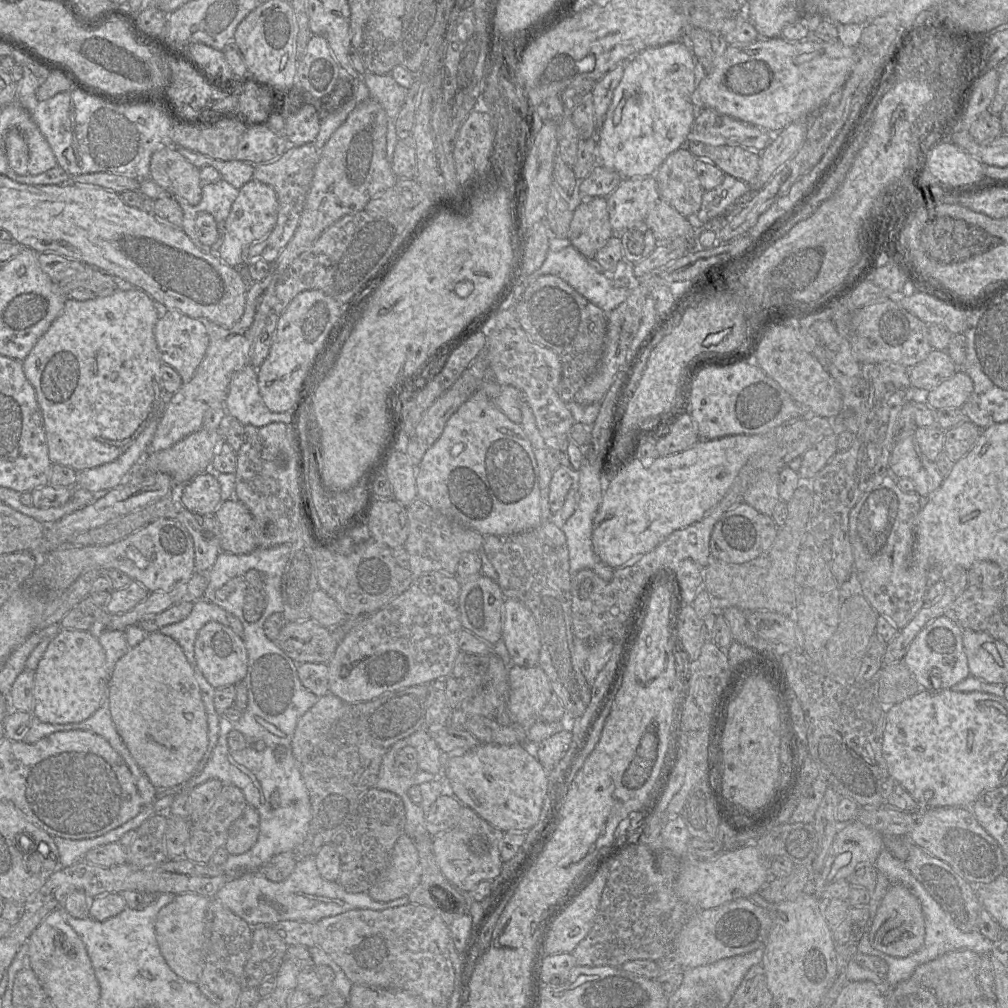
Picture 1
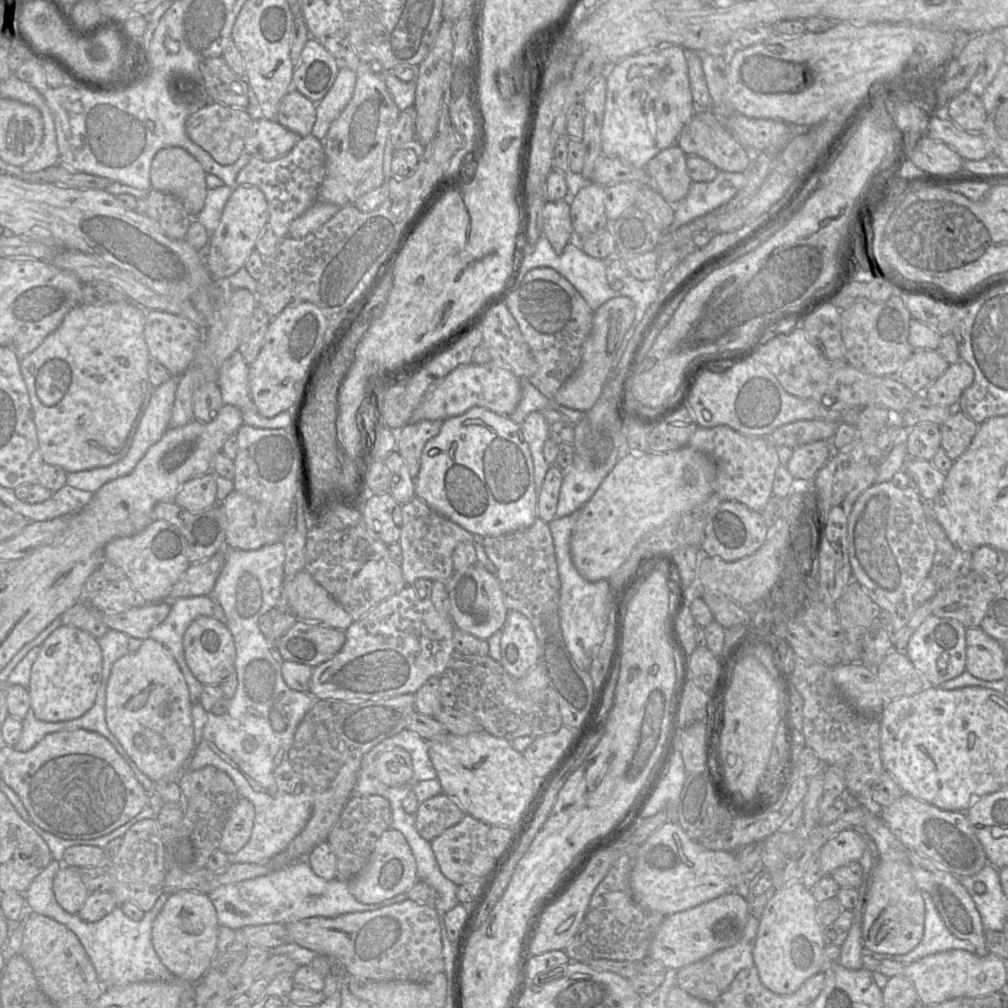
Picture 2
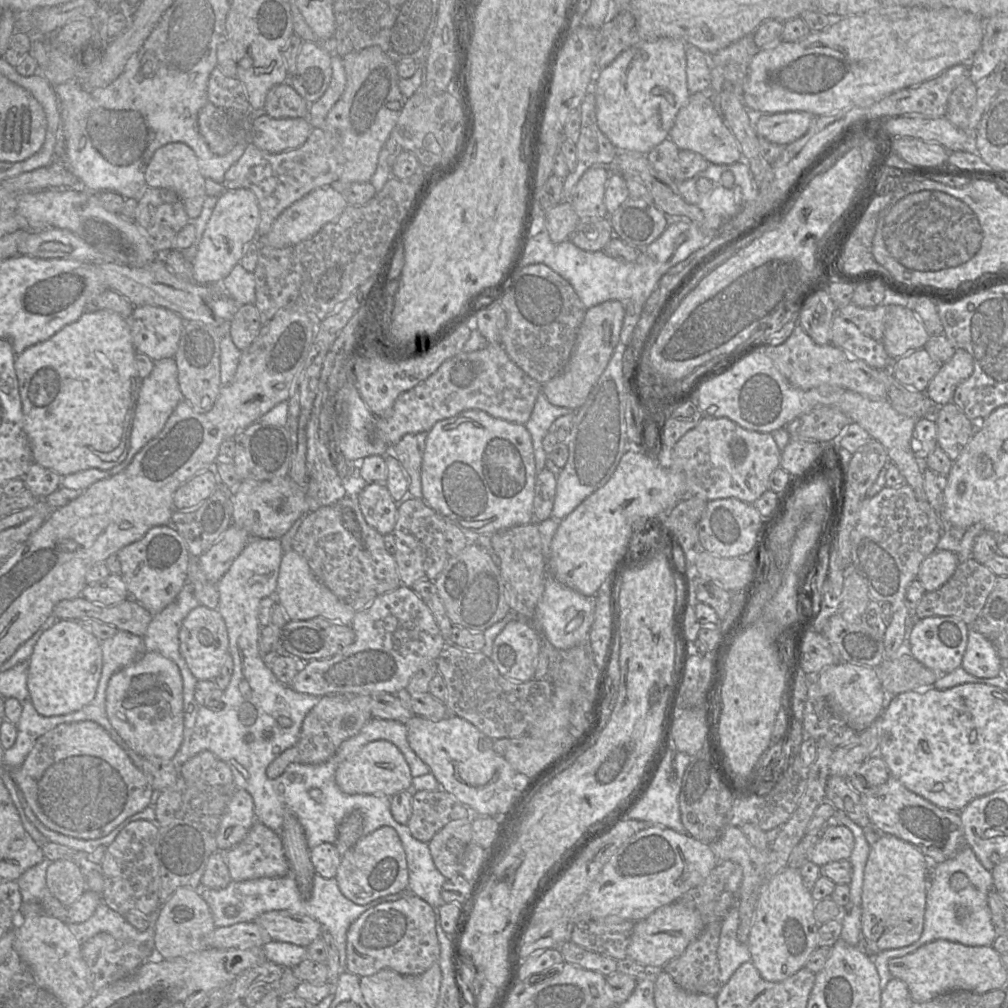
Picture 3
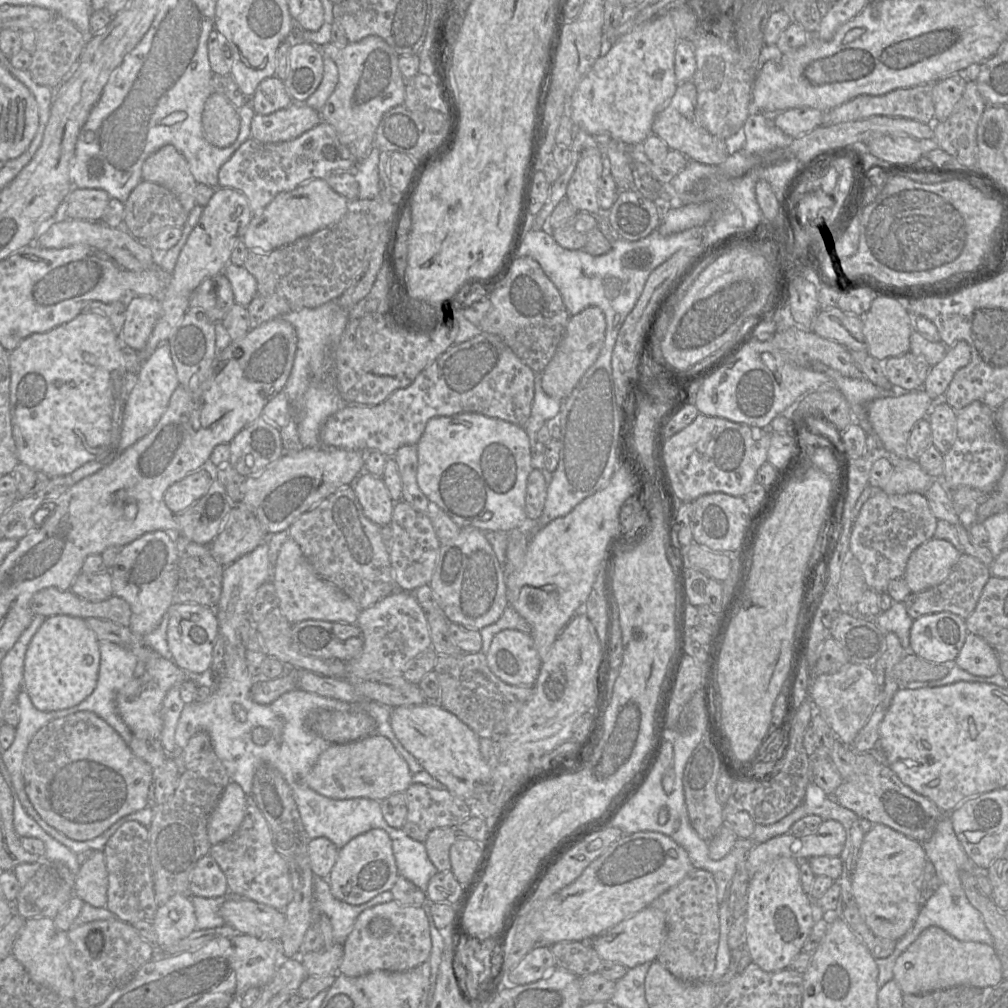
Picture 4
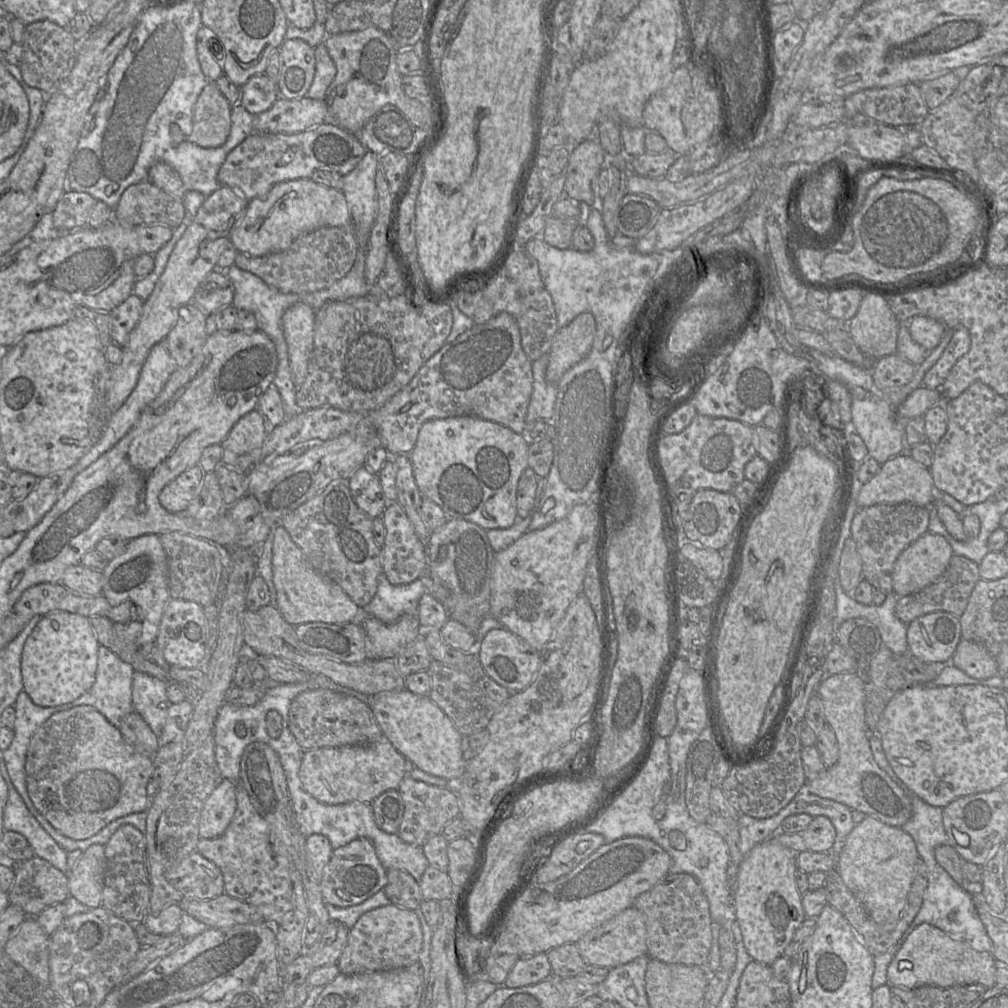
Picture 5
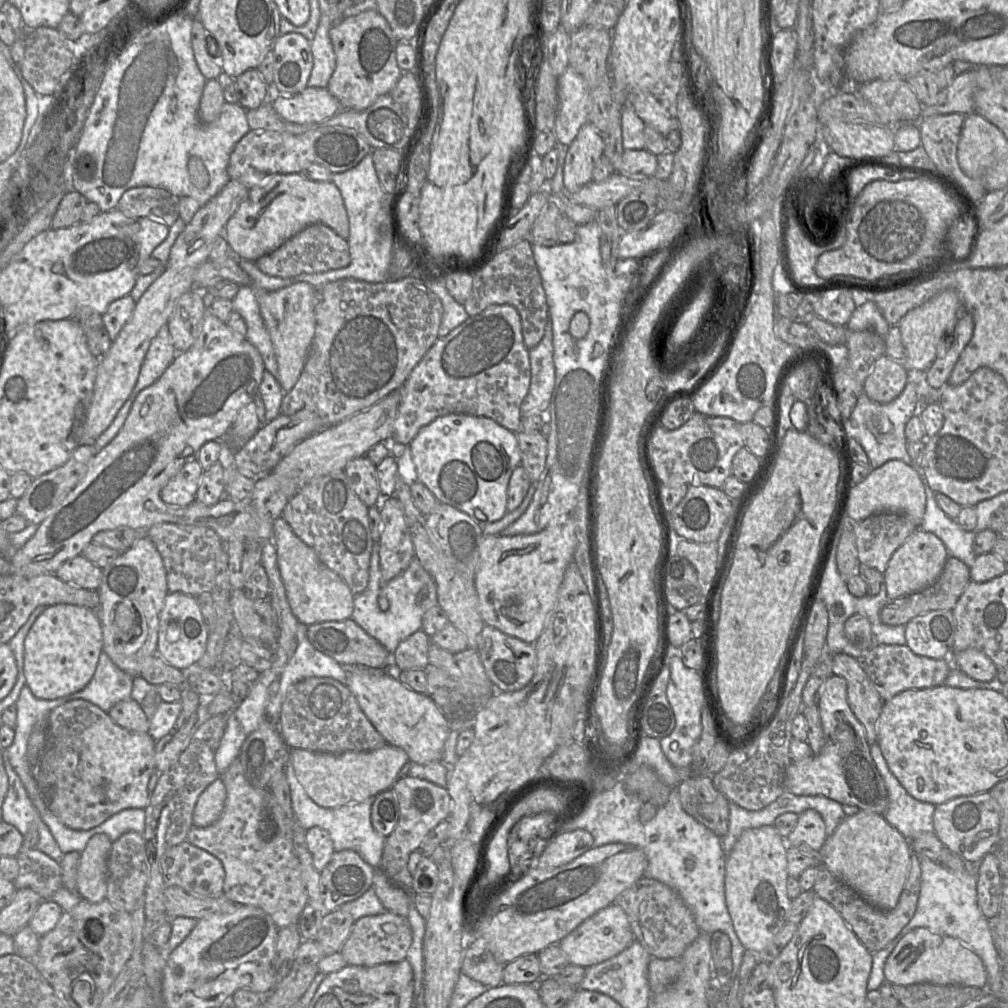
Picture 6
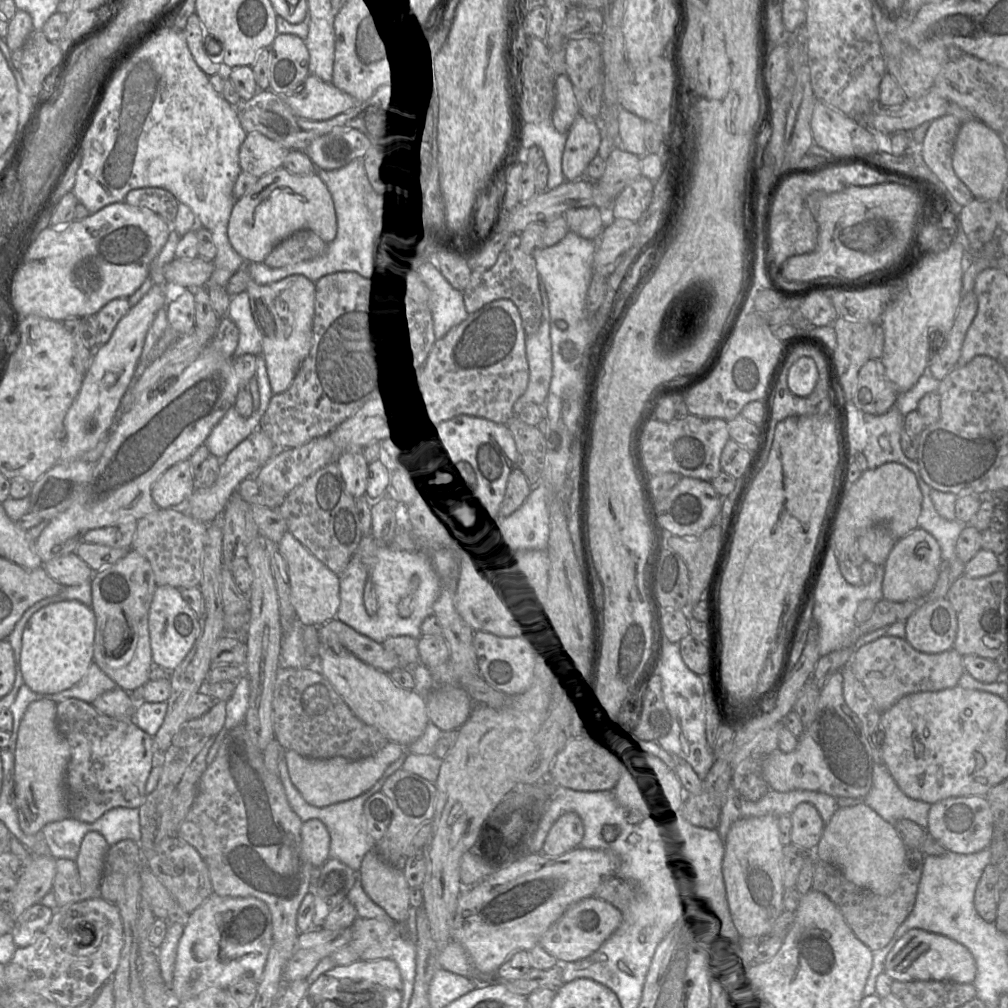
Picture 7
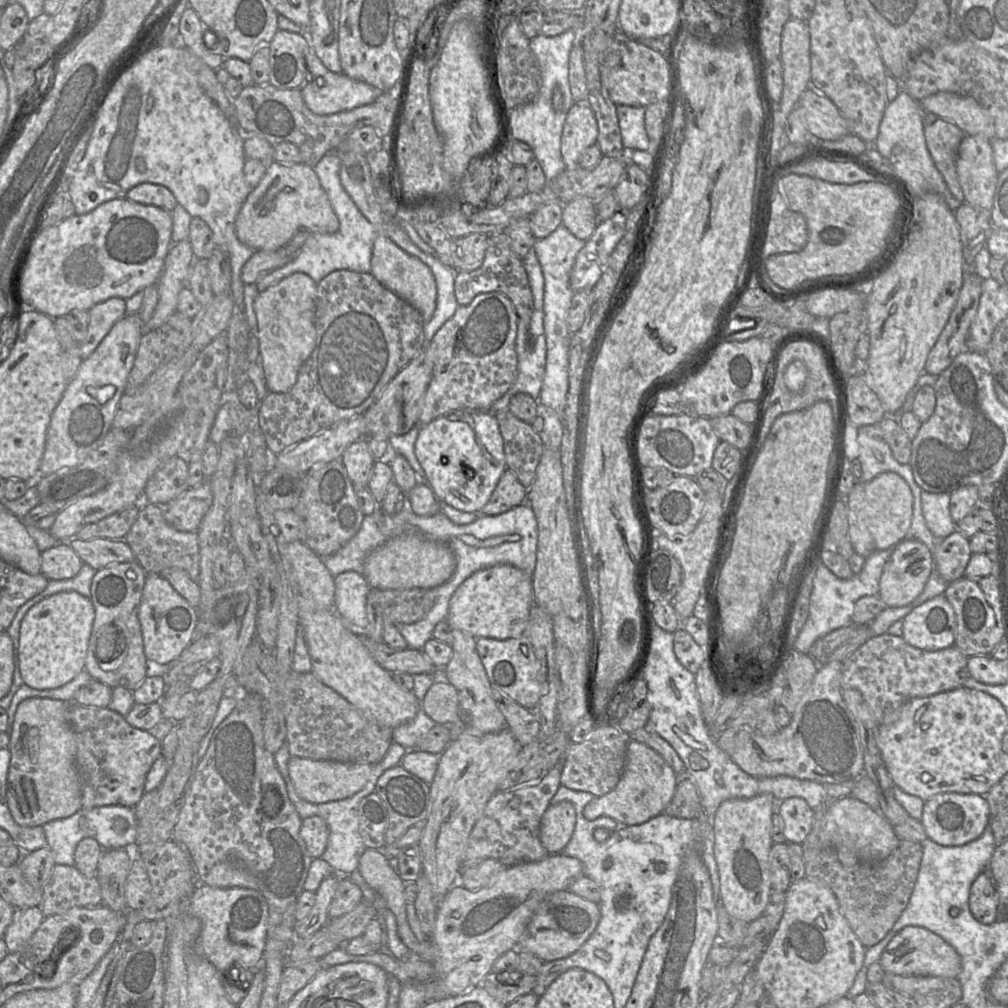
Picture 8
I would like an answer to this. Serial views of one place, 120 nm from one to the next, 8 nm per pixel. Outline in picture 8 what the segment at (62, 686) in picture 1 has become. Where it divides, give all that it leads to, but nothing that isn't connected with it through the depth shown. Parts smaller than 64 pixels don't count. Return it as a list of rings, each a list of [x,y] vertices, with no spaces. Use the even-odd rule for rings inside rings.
[[[75,591],[48,596],[32,606],[21,621],[18,661],[23,684],[37,690],[61,687],[85,669],[95,617],[90,598]]]

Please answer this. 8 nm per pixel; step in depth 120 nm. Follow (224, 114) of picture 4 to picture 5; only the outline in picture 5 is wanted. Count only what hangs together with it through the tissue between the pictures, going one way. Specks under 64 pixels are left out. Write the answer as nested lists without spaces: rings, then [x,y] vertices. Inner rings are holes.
[[[208,81],[194,107],[189,141],[204,148],[223,145],[231,130],[231,109],[215,82]]]

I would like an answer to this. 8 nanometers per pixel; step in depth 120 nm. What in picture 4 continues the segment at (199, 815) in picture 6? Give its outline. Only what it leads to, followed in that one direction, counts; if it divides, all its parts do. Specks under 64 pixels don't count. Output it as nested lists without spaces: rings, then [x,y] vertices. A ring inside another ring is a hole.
[[[230,781],[209,819],[208,838],[211,845],[227,840],[237,831],[244,819],[246,806],[243,789]]]

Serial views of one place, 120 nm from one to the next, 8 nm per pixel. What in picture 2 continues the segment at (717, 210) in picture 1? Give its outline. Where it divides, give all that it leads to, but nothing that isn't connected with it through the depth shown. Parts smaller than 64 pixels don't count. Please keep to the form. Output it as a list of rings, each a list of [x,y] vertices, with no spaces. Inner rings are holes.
[[[719,171],[711,182],[692,182],[684,199],[674,206],[673,227],[688,224],[731,200],[744,186],[744,172]]]

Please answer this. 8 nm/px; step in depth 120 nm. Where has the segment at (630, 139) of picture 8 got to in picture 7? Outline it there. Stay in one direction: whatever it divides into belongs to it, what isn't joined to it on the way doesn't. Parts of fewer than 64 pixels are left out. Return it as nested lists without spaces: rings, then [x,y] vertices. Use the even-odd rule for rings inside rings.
[[[619,108],[620,145],[624,150],[640,157],[647,154],[644,143],[644,122],[642,118],[625,108]]]

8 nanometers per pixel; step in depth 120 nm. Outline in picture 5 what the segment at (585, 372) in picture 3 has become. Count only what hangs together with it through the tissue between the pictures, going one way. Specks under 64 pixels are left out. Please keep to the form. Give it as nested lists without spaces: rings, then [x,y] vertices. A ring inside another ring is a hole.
[[[590,312],[576,316],[568,325],[559,328],[548,352],[546,380],[558,384],[563,375],[575,364],[584,359],[590,352],[596,333],[595,318]]]

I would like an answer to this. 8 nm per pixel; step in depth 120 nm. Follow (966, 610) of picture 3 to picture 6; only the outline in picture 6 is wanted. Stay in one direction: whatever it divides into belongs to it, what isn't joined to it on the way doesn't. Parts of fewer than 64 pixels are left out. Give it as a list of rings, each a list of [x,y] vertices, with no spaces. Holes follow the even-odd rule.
[[[948,556],[942,573],[935,583],[921,591],[900,598],[887,600],[880,612],[882,623],[906,625],[912,618],[932,610],[951,610],[963,593],[970,579],[970,568],[958,558]]]

